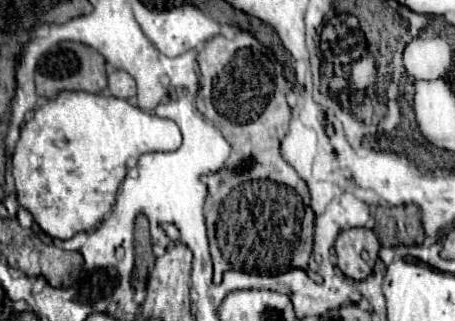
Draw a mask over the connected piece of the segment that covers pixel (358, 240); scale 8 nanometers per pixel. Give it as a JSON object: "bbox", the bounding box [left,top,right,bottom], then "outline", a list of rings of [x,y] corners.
{"bbox":[336,229,378,279],"outline":[[[348,229],[336,239],[338,269],[350,279],[366,279],[378,259],[378,237],[370,229]]]}

